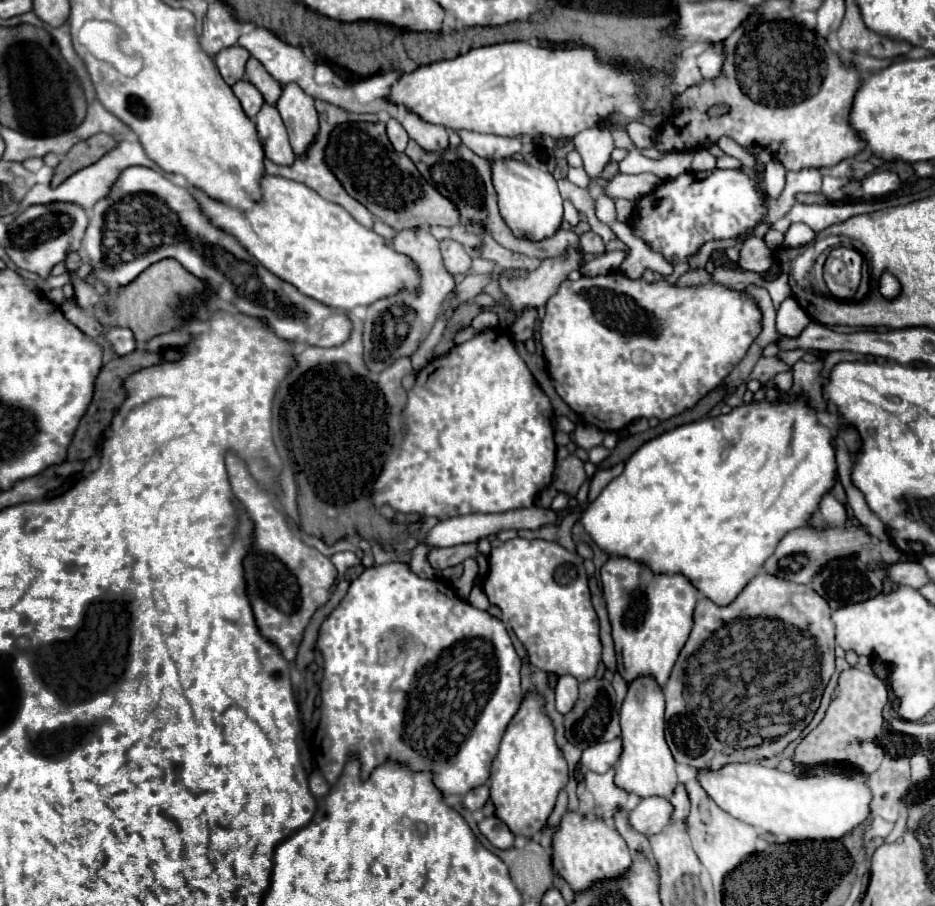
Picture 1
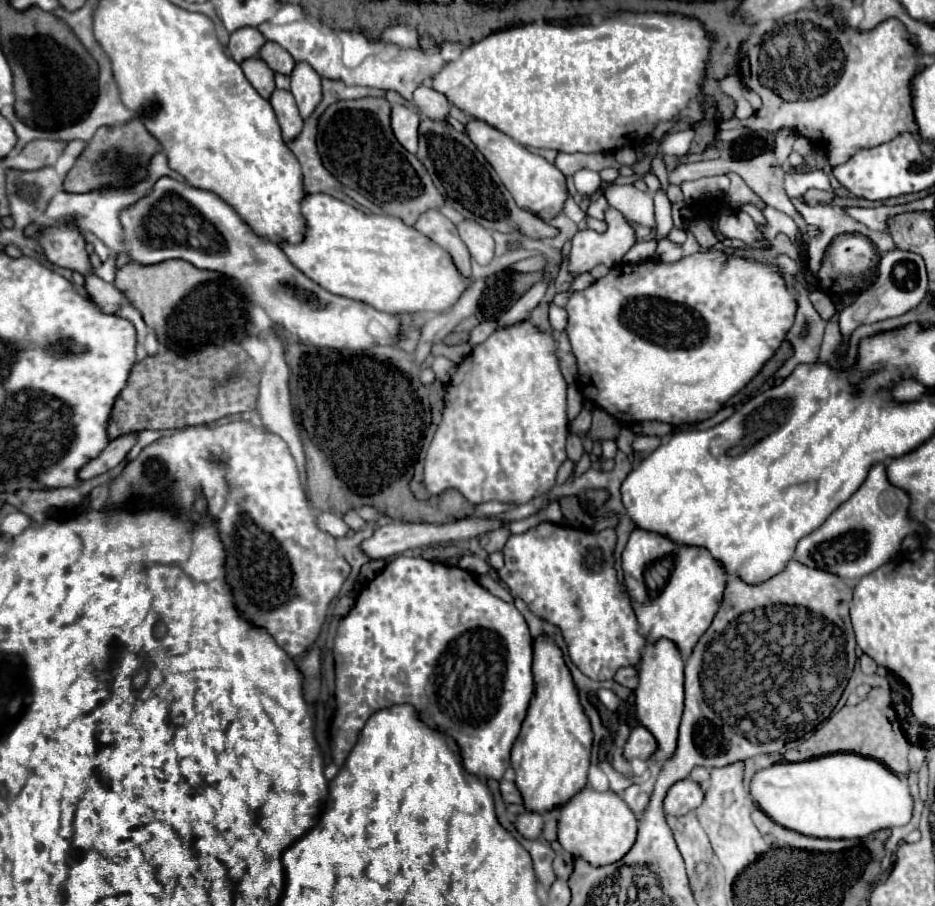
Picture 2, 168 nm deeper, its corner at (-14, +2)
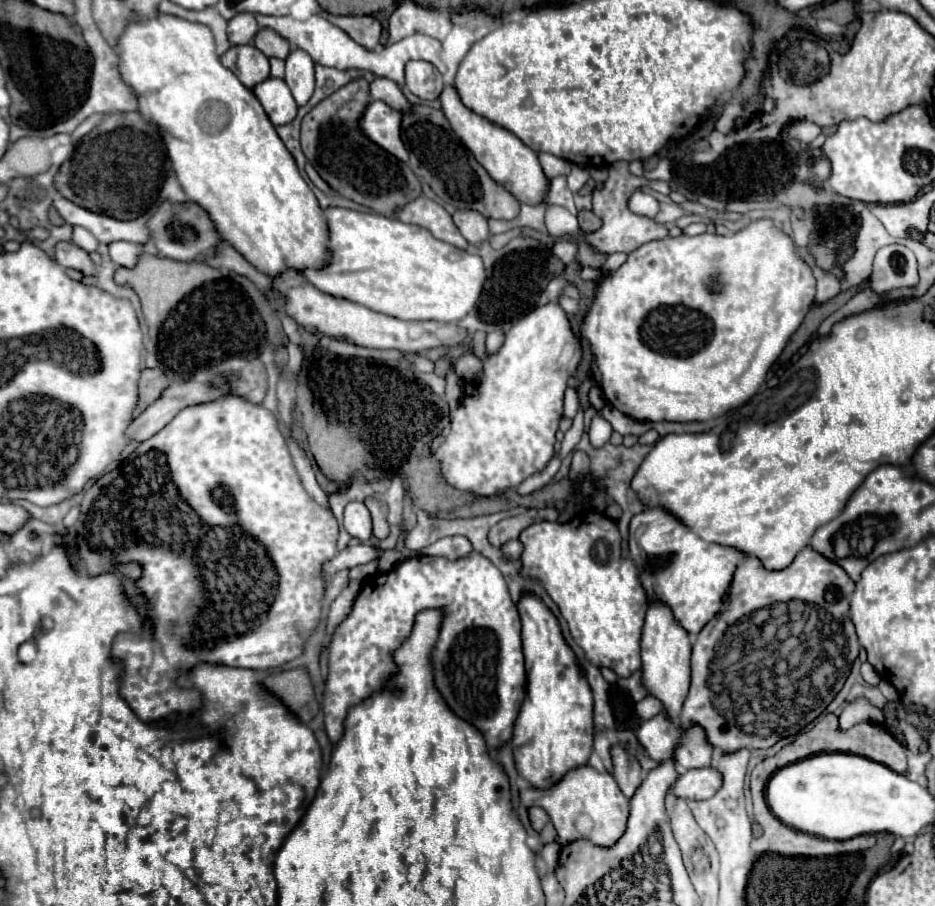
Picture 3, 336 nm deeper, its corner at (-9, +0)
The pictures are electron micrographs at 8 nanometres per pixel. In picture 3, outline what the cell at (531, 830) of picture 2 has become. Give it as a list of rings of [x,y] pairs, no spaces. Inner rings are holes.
[[[529,808],[529,820],[531,820],[531,826],[535,832],[541,832],[541,828],[549,822],[549,816],[545,814],[545,810],[541,808]]]

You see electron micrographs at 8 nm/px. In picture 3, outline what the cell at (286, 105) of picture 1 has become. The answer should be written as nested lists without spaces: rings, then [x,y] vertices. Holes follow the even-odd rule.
[[[291,50],[285,60],[285,84],[289,86],[297,106],[305,106],[313,96],[315,74],[313,60],[303,50]]]

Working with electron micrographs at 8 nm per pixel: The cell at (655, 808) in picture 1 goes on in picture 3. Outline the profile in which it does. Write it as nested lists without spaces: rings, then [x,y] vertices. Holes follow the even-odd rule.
[[[713,768],[689,770],[677,778],[673,786],[673,794],[683,800],[707,800],[711,798],[721,786],[721,774]]]

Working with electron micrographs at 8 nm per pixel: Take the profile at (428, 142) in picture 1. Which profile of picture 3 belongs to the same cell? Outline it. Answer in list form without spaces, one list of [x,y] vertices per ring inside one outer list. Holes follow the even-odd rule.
[[[413,60],[405,66],[405,82],[411,94],[421,100],[437,100],[445,88],[439,70],[423,60]]]

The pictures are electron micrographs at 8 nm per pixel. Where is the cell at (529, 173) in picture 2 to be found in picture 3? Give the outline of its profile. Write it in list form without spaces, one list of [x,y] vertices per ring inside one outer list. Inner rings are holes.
[[[447,86],[439,100],[443,104],[443,114],[449,120],[451,128],[455,130],[455,134],[473,152],[477,162],[489,172],[489,176],[497,184],[501,184],[519,202],[525,202],[525,204],[531,204],[531,206],[541,204],[547,198],[547,194],[549,194],[549,178],[545,176],[537,154],[529,146],[525,146],[513,132],[509,132],[509,130],[489,122],[487,118],[471,112],[469,108],[465,108],[455,88]]]

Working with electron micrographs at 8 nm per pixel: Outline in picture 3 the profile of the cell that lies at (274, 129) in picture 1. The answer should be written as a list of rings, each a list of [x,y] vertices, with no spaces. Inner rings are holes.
[[[267,78],[261,86],[255,86],[253,92],[275,126],[285,126],[297,116],[297,104],[283,80]]]

